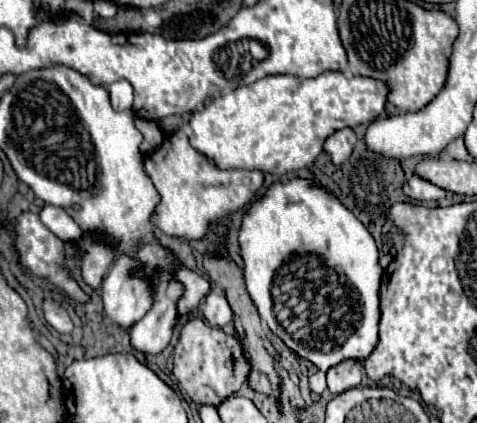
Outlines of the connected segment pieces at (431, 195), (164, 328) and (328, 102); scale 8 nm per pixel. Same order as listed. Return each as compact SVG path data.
M411 175L405 181L403 193L415 201L437 201L447 195L447 191L443 191L441 187L435 187L433 183L427 183L427 179L423 179L419 175Z
M173 273L173 279L167 281L165 289L161 287L153 307L147 315L131 327L131 345L143 353L159 353L171 341L175 323L177 323L177 303L183 295L183 285Z
M325 71L311 79L267 75L195 111L189 121L189 143L221 169L261 169L279 177L313 165L323 151L323 141L335 131L369 125L381 117L389 91L387 83L379 79L347 77L341 71Z

